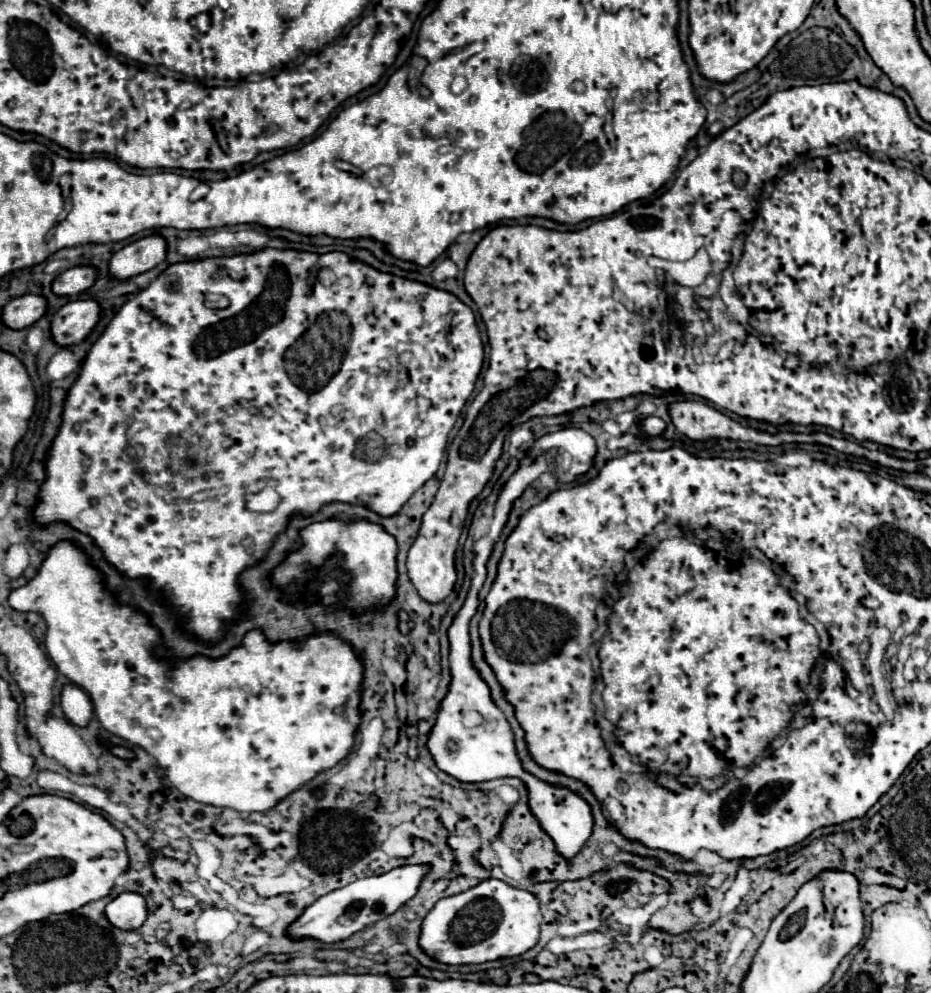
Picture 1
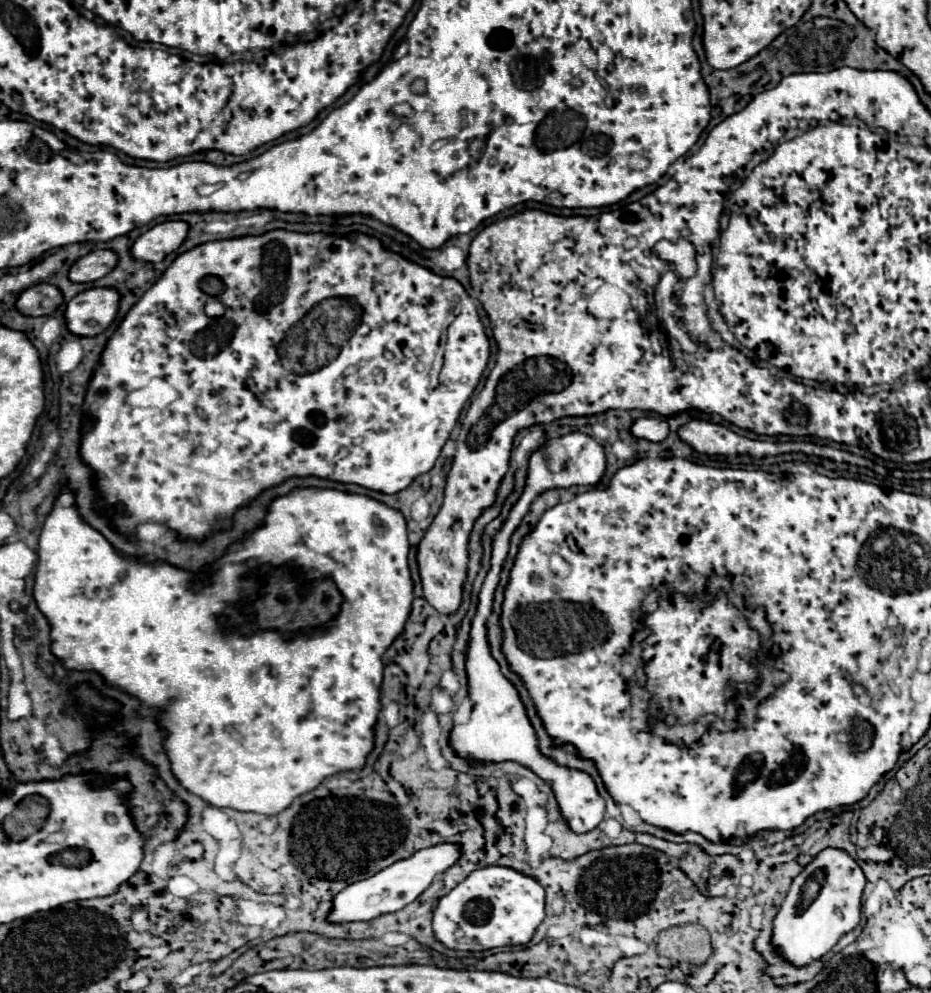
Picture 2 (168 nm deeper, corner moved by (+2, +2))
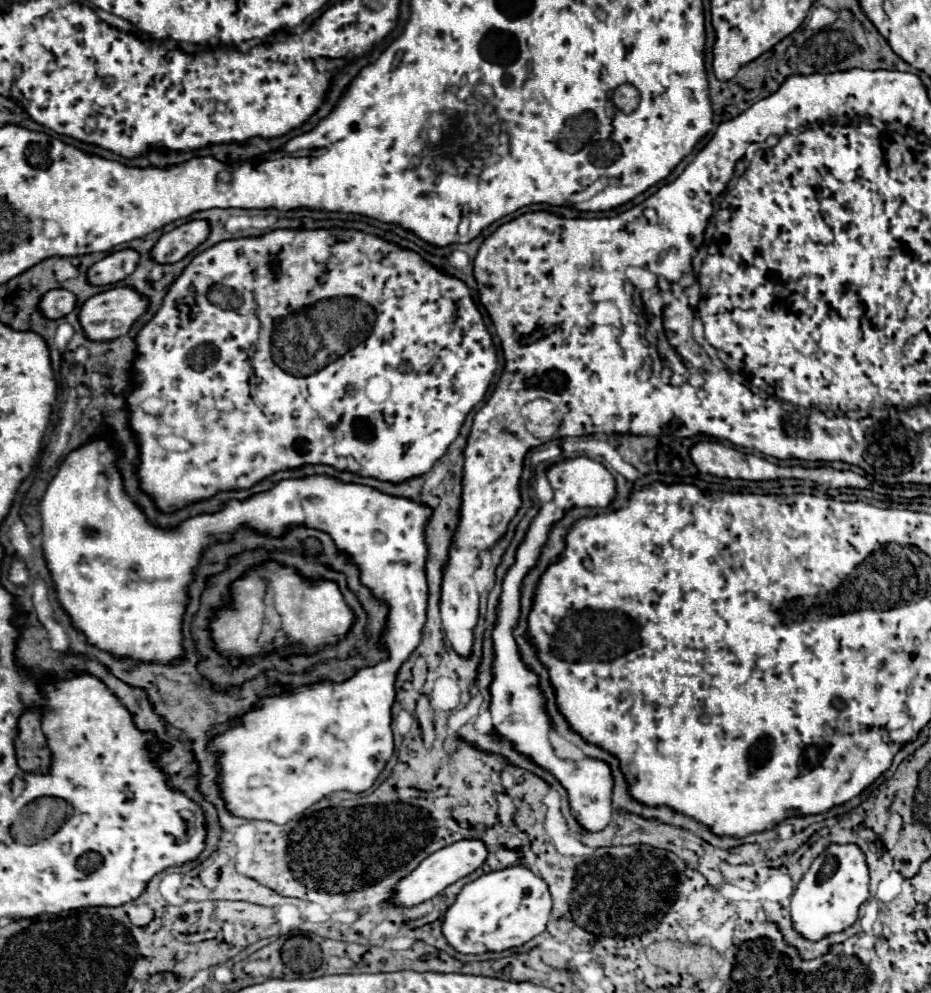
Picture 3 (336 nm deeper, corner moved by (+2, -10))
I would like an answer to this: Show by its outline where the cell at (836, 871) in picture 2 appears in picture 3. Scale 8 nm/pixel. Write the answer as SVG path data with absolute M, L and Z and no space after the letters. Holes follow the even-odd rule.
M830 844L808 868L792 896L794 928L808 940L820 940L826 934L840 932L856 922L858 908L868 900L868 864L866 854L856 844Z

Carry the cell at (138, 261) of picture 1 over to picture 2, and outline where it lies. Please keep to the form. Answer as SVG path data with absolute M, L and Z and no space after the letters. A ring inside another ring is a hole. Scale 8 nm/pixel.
M162 222L146 230L130 248L130 254L136 260L144 262L162 262L168 254L172 254L182 240L186 238L188 224L184 222Z

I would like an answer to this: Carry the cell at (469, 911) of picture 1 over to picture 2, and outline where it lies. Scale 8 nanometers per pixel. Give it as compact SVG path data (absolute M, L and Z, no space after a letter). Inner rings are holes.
M486 866L440 898L432 930L446 948L482 952L504 946L526 946L544 920L544 888L530 876L506 866Z

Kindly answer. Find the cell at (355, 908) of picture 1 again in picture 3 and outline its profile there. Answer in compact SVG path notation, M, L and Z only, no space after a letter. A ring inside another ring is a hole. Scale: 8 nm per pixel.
M458 840L434 854L430 854L426 860L420 862L420 866L408 874L406 878L402 878L396 888L394 888L394 898L392 902L398 904L398 906L416 906L424 900L430 900L434 898L436 894L440 894L446 886L454 884L456 880L472 874L474 870L478 870L484 862L486 862L486 856L488 856L488 848L482 840Z

